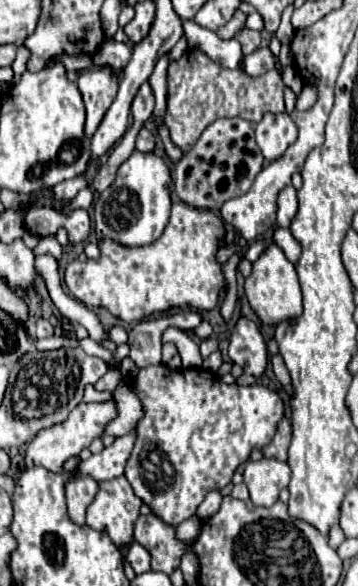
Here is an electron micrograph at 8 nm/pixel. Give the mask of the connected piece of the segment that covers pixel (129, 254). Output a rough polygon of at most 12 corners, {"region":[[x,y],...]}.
{"region":[[175,202],[155,244],[99,240],[65,284],[139,322],[209,312],[225,292],[223,222]]}

